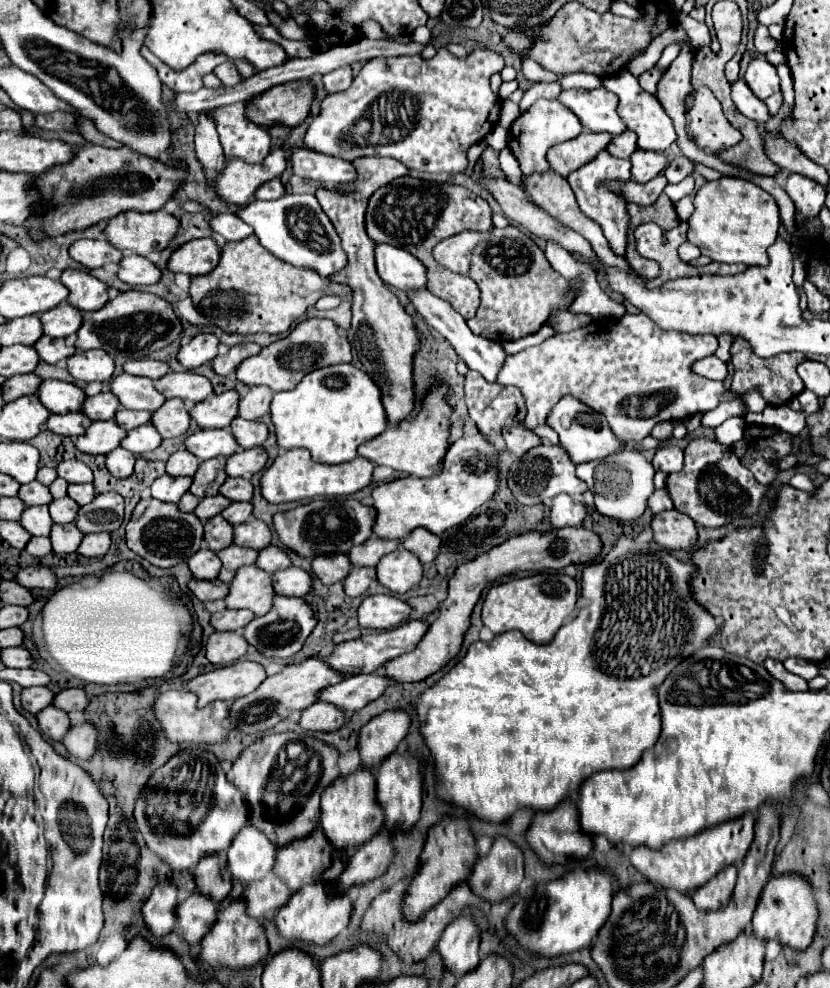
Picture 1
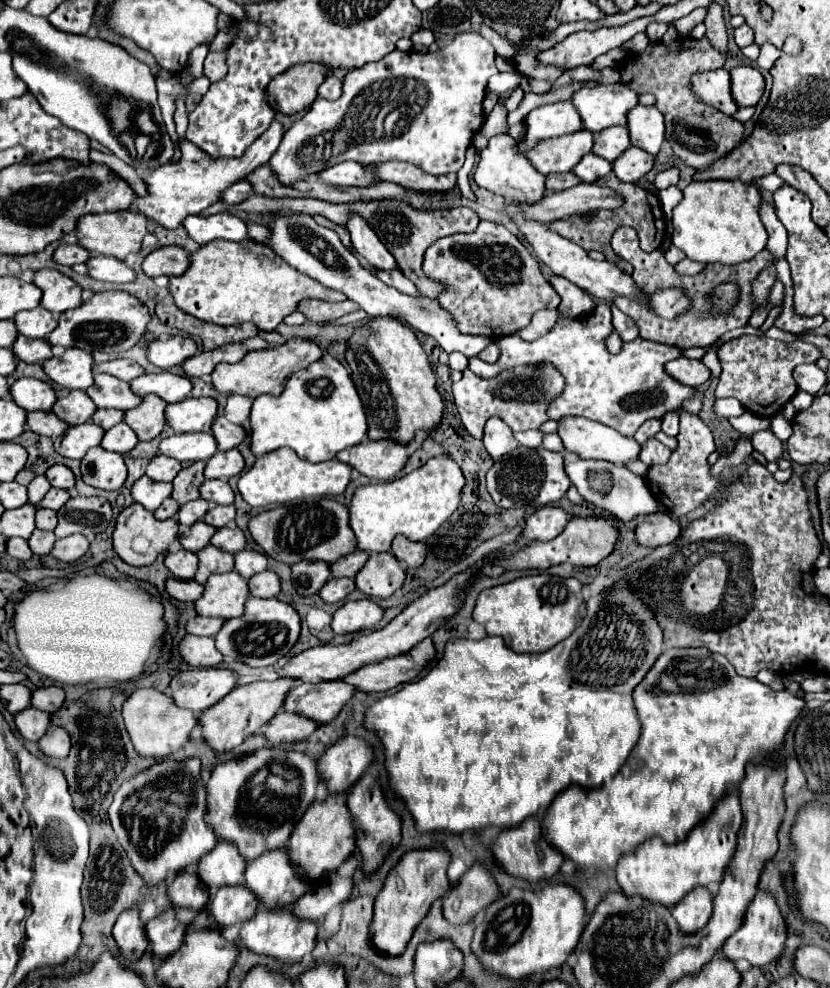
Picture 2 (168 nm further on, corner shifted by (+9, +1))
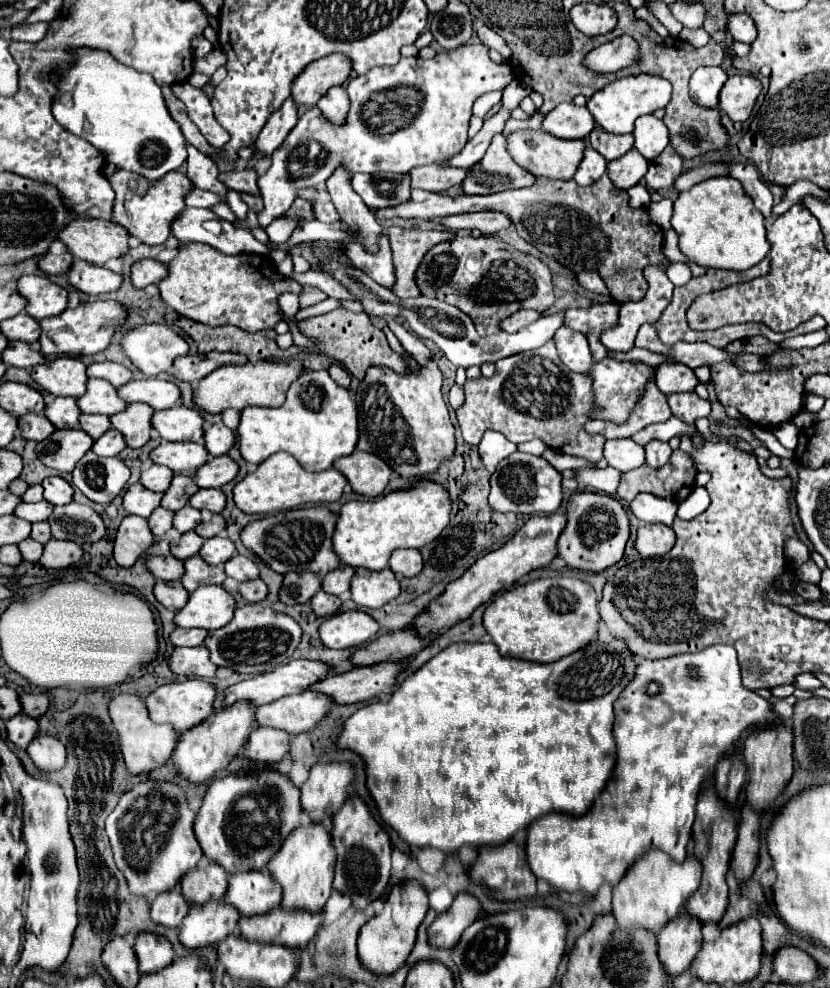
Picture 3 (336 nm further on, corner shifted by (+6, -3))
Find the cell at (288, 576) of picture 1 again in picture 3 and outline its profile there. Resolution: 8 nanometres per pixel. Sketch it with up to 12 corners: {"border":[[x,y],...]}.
{"border":[[262,579],[240,583],[238,591],[246,603],[258,603],[268,589]]}

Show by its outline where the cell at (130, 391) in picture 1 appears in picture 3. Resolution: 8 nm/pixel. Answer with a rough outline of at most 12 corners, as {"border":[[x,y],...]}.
{"border":[[88,379],[78,399],[82,413],[114,415],[126,409],[104,379]]}

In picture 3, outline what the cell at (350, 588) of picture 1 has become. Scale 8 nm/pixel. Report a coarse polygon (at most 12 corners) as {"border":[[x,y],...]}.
{"border":[[318,591],[310,607],[318,617],[330,617],[340,609],[340,599]]}

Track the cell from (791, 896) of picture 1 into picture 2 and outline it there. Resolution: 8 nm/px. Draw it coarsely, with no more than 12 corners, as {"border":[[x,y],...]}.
{"border":[[759,889],[723,955],[751,965],[775,961],[787,925],[775,897]]}

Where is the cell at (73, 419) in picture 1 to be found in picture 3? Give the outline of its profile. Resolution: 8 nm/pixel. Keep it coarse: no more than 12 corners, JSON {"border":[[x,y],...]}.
{"border":[[40,413],[18,417],[24,439],[42,441],[54,425]]}

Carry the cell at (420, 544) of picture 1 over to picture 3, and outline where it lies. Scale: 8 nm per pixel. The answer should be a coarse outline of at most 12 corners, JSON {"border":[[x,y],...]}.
{"border":[[398,549],[390,557],[396,577],[414,577],[422,571],[416,549]]}

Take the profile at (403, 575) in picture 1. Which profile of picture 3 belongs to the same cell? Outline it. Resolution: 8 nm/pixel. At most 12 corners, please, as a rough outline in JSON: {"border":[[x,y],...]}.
{"border":[[358,569],[350,593],[358,607],[380,609],[398,597],[390,569]]}

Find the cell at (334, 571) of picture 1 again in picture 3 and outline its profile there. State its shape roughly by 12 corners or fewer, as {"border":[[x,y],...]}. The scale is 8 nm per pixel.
{"border":[[286,573],[278,599],[306,603],[320,591],[314,573]]}

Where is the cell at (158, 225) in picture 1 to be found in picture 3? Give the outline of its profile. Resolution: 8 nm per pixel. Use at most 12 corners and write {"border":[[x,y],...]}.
{"border":[[74,217],[58,233],[72,257],[104,265],[128,251],[128,233]]}

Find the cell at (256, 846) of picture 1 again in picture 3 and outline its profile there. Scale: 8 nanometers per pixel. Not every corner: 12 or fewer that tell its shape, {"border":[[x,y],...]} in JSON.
{"border":[[200,863],[180,881],[192,905],[220,901],[226,871],[218,863]]}

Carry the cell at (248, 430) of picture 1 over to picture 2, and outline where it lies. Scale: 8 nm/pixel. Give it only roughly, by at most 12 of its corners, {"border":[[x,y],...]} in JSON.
{"border":[[219,415],[211,427],[217,449],[235,449],[245,429]]}

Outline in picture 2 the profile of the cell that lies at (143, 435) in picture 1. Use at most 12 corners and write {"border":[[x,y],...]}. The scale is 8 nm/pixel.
{"border":[[127,423],[105,431],[101,445],[107,451],[129,453],[139,443]]}

